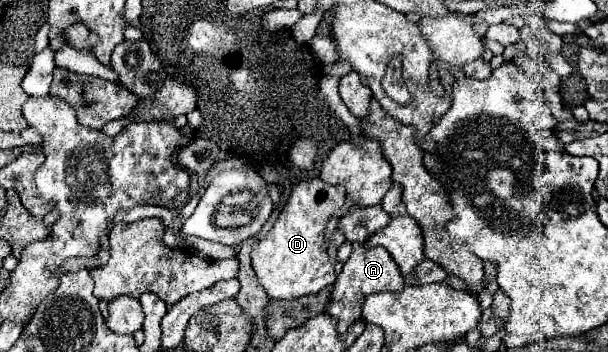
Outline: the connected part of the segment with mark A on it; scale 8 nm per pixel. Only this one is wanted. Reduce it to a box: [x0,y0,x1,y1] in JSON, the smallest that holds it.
[327,244,403,334]

